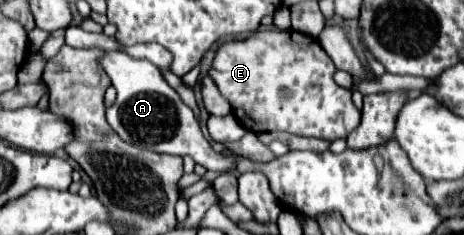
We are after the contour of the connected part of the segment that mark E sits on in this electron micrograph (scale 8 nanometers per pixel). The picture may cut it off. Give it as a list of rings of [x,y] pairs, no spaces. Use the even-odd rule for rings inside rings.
[[[264,29],[254,31],[248,39],[226,41],[218,45],[208,75],[214,79],[218,91],[228,99],[234,117],[244,129],[254,133],[286,131],[292,135],[310,135],[332,143],[336,139],[348,137],[348,133],[352,133],[360,123],[360,111],[352,103],[352,93],[338,87],[332,79],[336,71],[336,65],[314,37],[308,37],[294,29]]]

